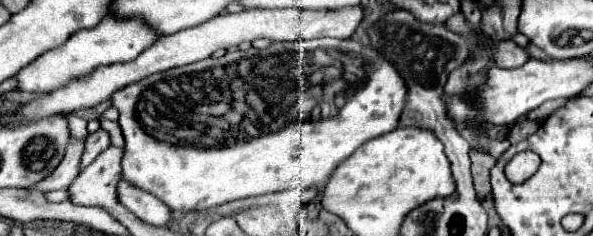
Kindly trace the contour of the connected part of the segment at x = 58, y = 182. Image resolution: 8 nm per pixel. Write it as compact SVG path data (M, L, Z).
M70 136L68 146L66 146L66 154L64 154L64 160L60 162L60 166L46 180L42 180L42 184L36 184L34 188L38 188L40 192L68 188L68 184L80 174L82 152L84 152L84 140L76 140Z

